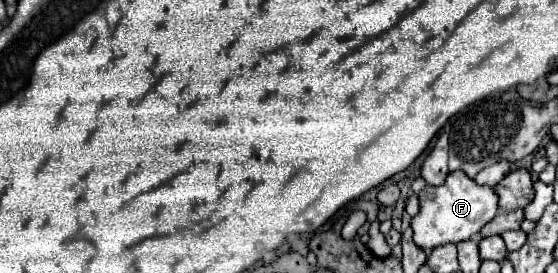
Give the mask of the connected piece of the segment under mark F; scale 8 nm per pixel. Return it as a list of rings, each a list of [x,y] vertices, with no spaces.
[[[451,172],[443,186],[425,186],[419,192],[421,212],[411,220],[413,242],[423,250],[433,250],[441,244],[457,244],[471,240],[499,212],[499,196],[491,186],[479,186],[465,172]]]

